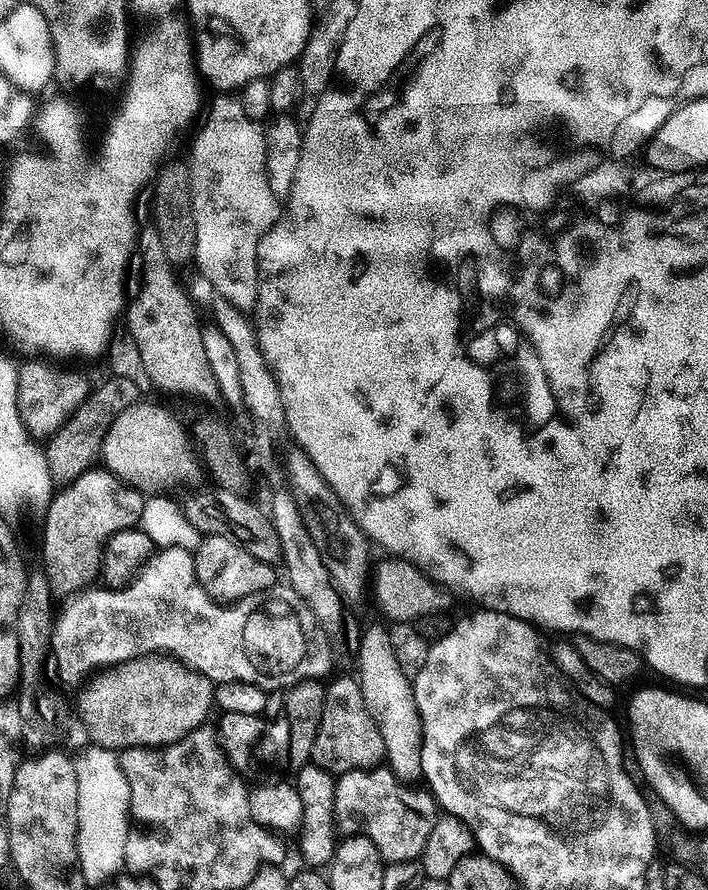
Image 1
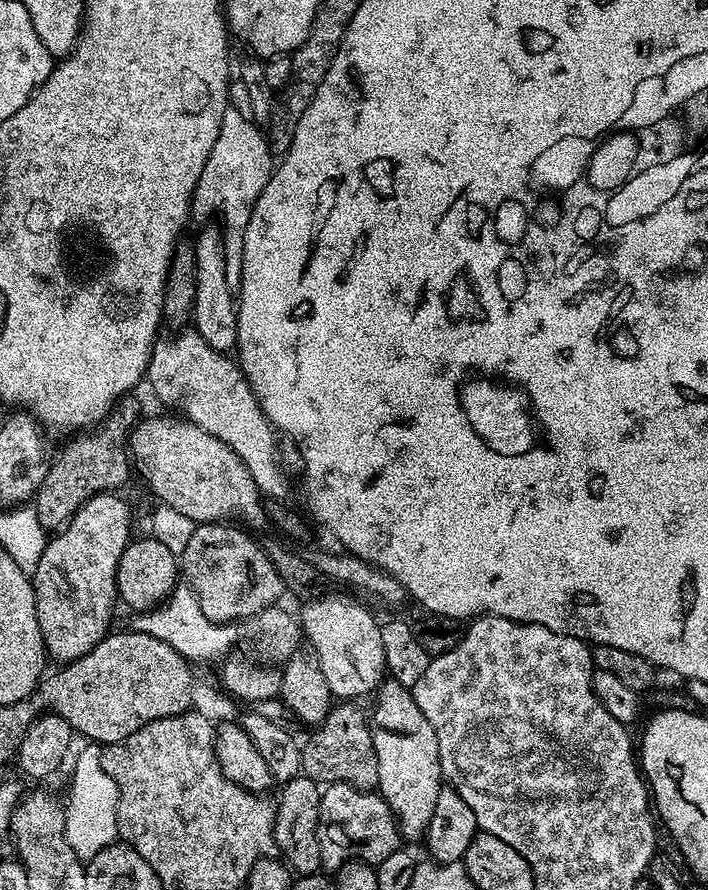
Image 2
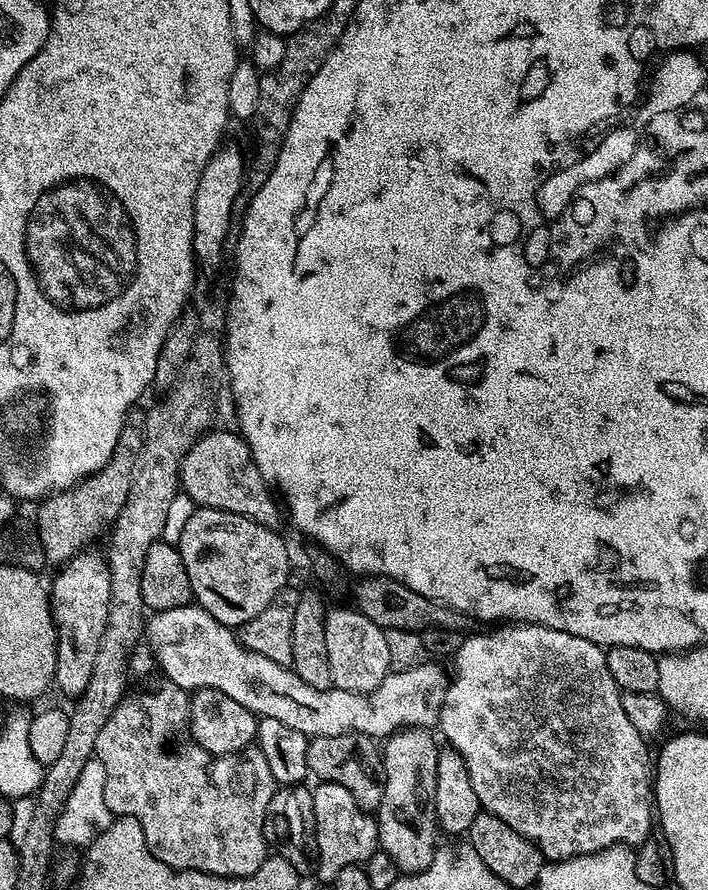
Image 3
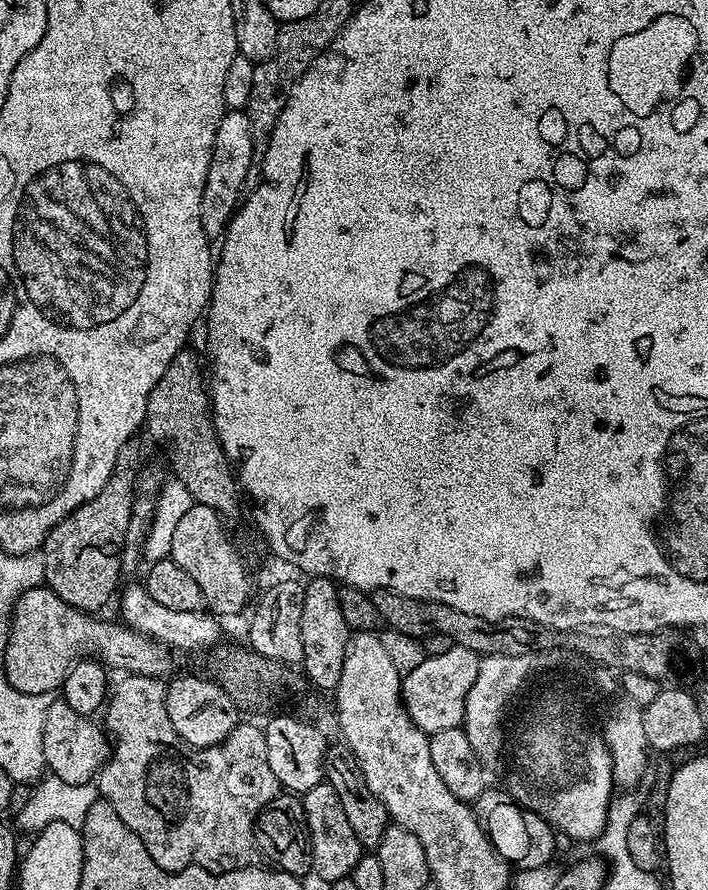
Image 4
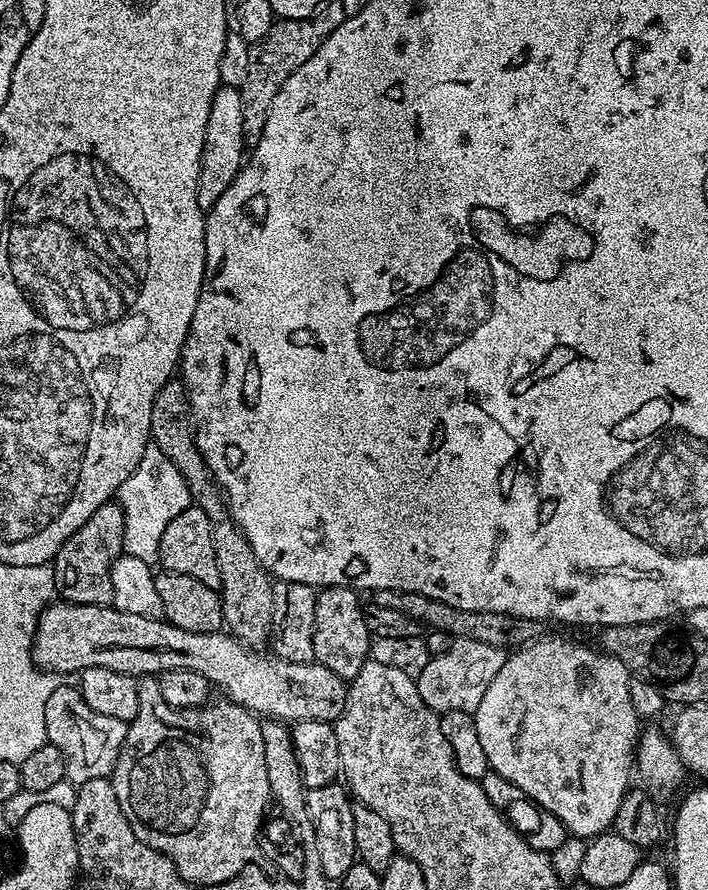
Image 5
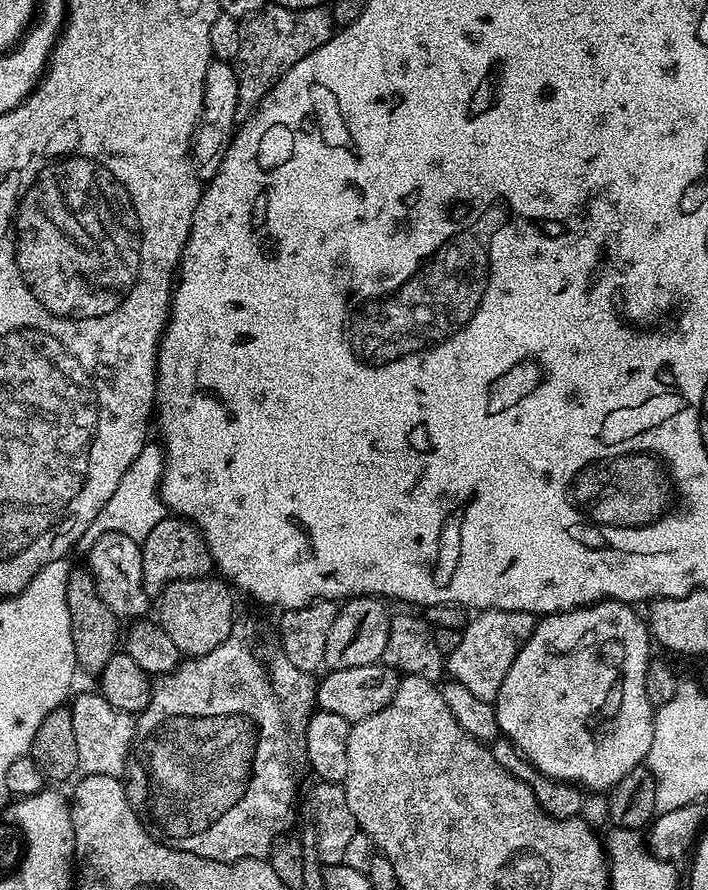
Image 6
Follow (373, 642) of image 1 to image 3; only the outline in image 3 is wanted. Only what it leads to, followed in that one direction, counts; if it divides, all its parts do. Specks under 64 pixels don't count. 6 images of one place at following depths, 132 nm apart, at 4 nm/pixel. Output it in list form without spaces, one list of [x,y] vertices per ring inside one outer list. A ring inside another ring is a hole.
[[[403,728],[382,744],[384,793],[374,813],[380,839],[379,851],[386,853],[404,874],[426,870],[438,851],[438,832],[433,817],[429,813],[428,817],[420,805],[420,787],[431,789],[435,785],[436,763],[441,754],[441,749],[436,748],[437,737],[432,735],[427,728]]]

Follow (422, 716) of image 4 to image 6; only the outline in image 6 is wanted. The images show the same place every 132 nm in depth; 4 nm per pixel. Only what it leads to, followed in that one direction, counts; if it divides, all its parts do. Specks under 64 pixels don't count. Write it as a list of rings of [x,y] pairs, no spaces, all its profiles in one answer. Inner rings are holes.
[[[486,608],[477,611],[461,631],[454,654],[446,657],[447,675],[466,686],[470,694],[489,702],[495,701],[518,650],[522,650],[522,646],[536,629],[537,623],[537,617],[533,613],[522,610]]]

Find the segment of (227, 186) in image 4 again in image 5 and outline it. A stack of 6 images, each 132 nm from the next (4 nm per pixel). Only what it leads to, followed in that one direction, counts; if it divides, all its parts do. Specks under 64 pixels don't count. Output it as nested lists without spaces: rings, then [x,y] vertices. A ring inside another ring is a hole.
[[[221,88],[216,91],[210,102],[210,118],[206,118],[204,127],[204,145],[198,170],[198,206],[205,210],[212,208],[222,194],[226,194],[226,186],[234,182],[240,172],[240,165],[246,159],[246,149],[242,138],[242,98],[239,88]]]

